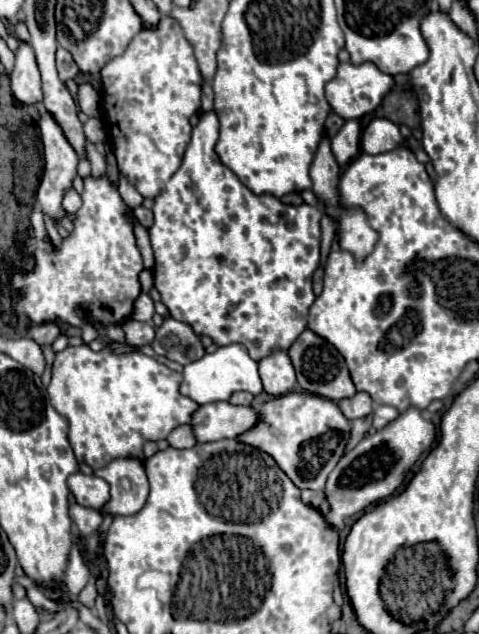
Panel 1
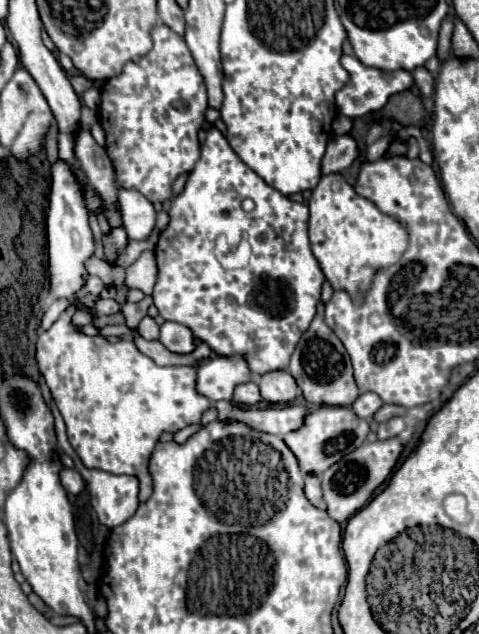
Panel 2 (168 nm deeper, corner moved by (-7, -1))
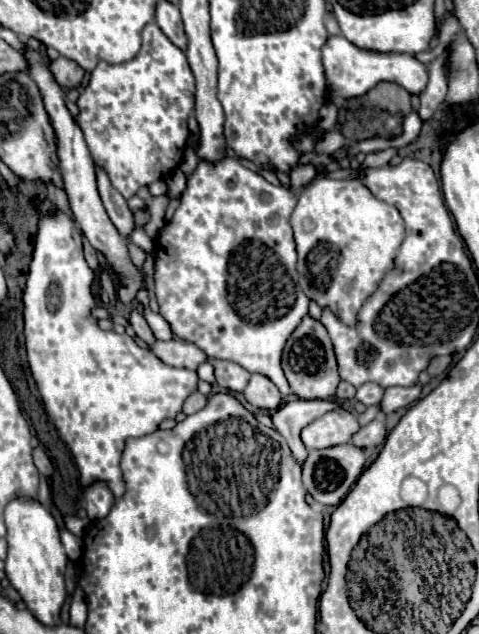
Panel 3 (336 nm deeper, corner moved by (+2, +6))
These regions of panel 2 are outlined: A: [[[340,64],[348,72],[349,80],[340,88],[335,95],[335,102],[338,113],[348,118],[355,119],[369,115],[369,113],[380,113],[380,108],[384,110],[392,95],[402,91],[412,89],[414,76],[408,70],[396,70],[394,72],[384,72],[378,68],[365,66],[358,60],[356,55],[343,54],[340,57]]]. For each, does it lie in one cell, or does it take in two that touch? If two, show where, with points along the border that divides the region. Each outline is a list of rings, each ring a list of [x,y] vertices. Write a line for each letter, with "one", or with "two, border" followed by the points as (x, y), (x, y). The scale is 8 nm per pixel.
A: one

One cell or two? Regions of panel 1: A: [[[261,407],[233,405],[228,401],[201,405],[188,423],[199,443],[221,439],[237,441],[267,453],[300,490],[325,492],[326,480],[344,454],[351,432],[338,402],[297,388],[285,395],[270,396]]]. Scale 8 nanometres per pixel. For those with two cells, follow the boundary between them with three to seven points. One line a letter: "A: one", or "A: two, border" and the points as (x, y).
A: two, border (256, 407), (257, 417), (254, 423), (235, 438)

